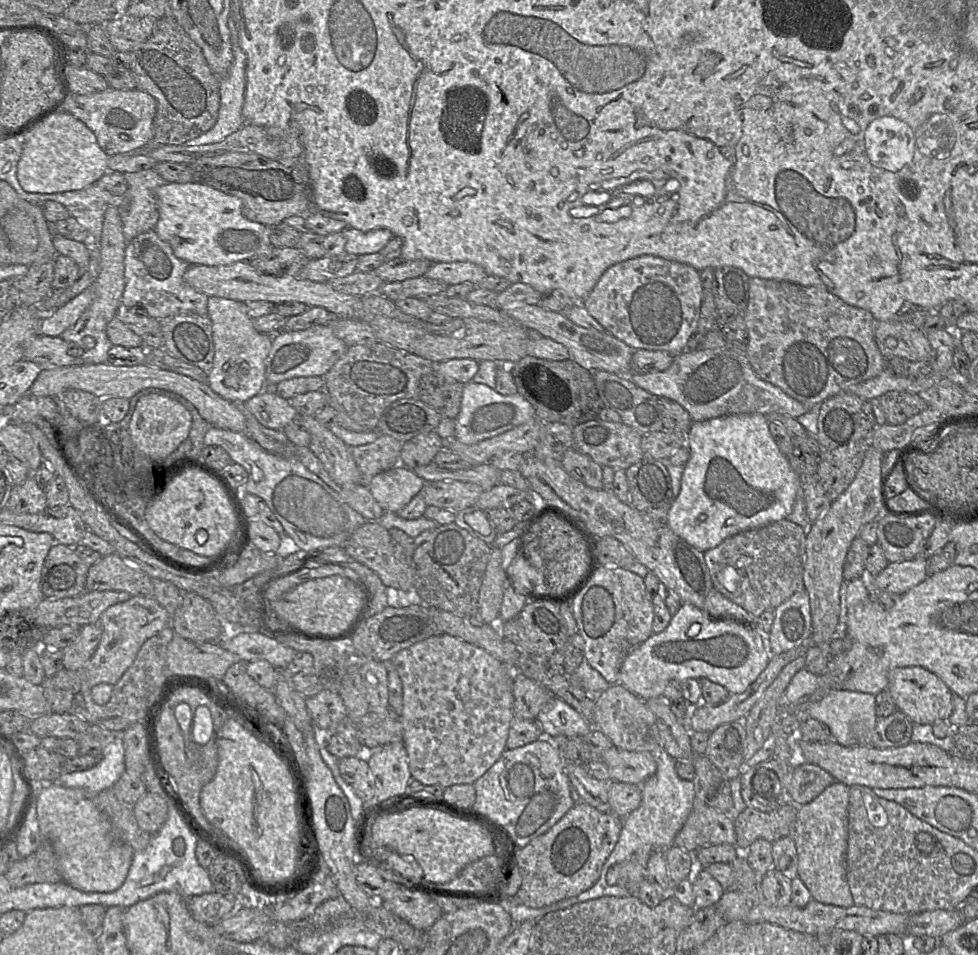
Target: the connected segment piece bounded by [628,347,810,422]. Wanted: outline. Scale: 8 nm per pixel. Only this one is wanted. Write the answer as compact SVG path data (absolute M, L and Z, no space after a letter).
M730 349L681 352L670 367L661 372L632 372L629 379L649 393L680 404L693 422L738 414L782 414L796 419L810 409L784 393L780 388L761 380L751 367L745 352Z

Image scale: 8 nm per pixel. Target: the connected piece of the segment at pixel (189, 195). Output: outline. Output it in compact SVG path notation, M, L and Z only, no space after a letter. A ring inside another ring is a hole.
M197 182L165 183L156 189L159 219L154 231L167 242L175 256L189 265L226 266L236 262L248 262L265 254L274 246L269 239L269 228L253 222L242 214L242 202L213 187Z

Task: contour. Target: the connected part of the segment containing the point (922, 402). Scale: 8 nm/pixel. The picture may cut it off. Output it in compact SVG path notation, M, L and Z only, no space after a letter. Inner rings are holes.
M889 391L880 396L879 401L886 423L891 425L902 424L929 406L925 394L907 391Z

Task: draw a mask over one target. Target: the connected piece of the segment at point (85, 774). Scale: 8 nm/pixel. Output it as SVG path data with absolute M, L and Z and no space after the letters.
M116 732L114 740L106 746L97 765L88 770L61 774L56 783L97 795L103 790L111 789L125 771L122 732Z

